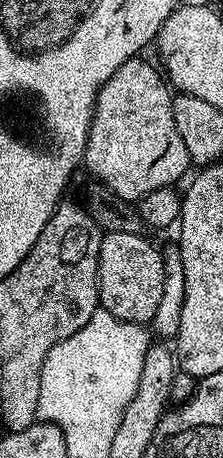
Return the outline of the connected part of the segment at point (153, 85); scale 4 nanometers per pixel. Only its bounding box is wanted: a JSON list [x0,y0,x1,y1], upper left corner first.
[83,57,190,201]

